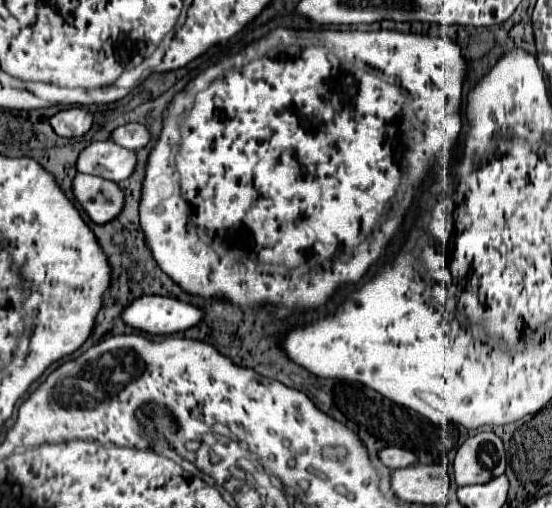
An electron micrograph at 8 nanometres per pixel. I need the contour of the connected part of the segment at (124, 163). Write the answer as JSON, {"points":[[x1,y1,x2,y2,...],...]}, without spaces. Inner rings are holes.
{"points":[[110,140,88,144,76,160,76,170,82,174,94,174,104,180,120,182,132,174,136,166,136,154]]}

